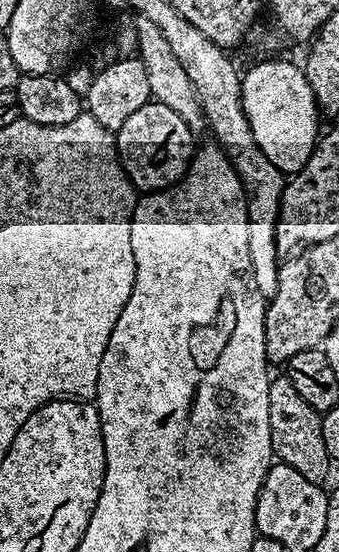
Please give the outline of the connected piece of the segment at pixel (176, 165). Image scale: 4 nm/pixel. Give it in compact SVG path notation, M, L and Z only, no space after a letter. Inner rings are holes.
M150 100L115 133L117 155L121 158L121 165L134 190L142 194L157 193L161 189L170 189L177 184L189 169L193 160L195 144L193 145L194 130L190 129L171 107L160 105L158 101Z

